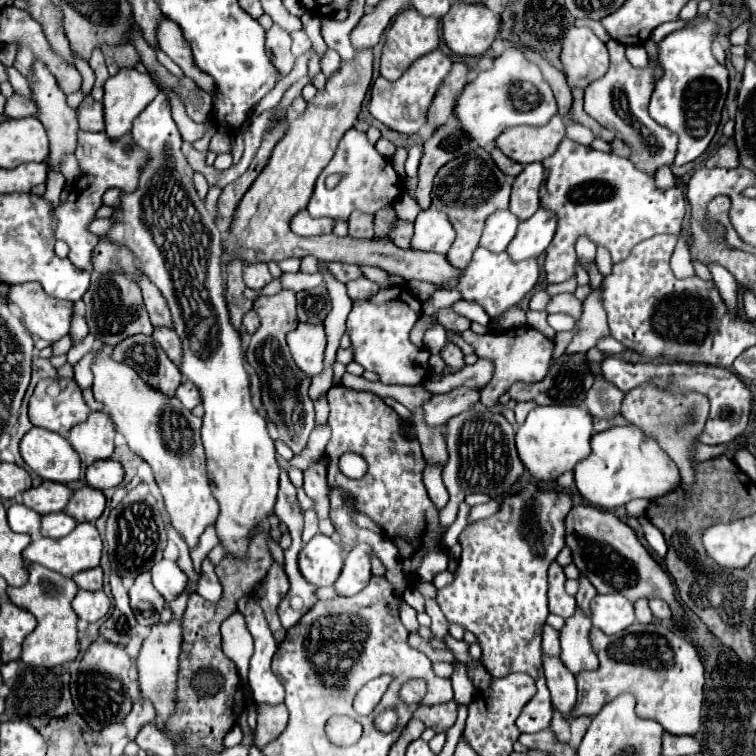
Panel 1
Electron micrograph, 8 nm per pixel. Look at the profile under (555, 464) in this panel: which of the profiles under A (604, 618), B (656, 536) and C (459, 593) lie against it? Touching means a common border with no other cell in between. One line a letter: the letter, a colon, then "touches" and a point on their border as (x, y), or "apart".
A: apart
B: apart
C: touches (541, 483)

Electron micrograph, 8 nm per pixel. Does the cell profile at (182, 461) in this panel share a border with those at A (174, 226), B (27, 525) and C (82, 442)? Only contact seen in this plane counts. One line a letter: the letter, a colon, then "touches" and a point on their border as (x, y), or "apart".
A: touches (207, 472)
B: apart
C: touches (110, 420)

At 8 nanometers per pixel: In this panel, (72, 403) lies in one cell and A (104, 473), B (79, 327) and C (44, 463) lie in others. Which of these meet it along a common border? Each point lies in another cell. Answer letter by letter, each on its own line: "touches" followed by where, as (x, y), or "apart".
A: apart
B: apart
C: touches (50, 430)

